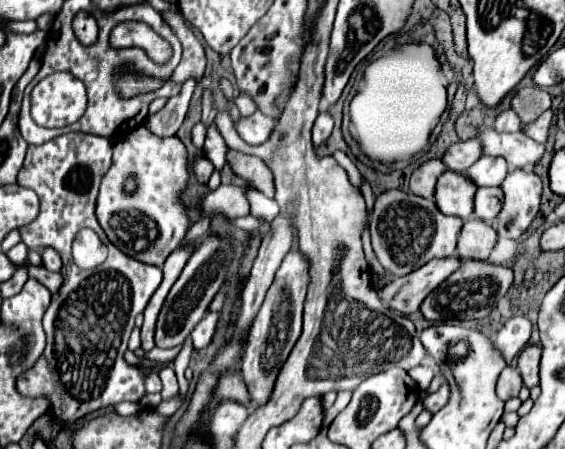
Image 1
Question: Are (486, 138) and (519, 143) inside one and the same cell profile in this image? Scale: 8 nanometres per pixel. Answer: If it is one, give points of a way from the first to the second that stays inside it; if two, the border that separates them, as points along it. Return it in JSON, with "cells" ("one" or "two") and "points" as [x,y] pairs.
{"cells":"one","points":[[496,147]]}

